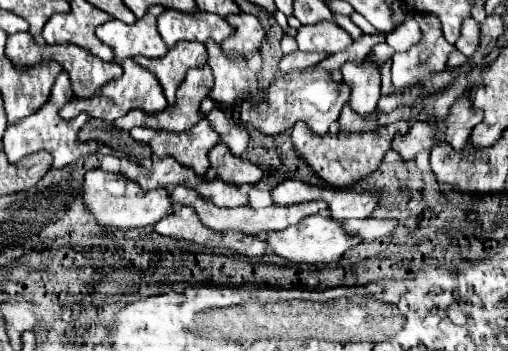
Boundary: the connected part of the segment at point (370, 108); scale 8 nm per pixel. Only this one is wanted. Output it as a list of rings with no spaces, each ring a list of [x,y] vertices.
[[[345,63],[341,67],[341,73],[343,73],[343,81],[349,83],[349,89],[351,89],[349,105],[353,107],[353,111],[359,115],[373,113],[377,107],[377,101],[381,97],[379,71],[371,65],[363,65],[363,63],[359,63],[359,65]]]

